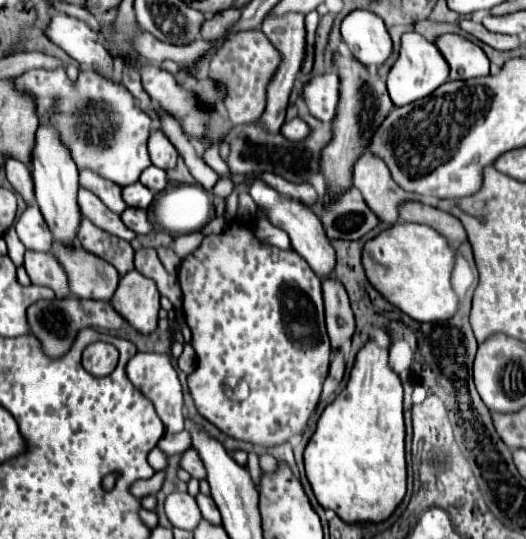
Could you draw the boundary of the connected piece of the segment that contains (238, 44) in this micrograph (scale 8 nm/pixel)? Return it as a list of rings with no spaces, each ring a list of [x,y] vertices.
[[[243,31],[243,35],[235,35],[235,39],[231,39],[231,43],[225,43],[223,51],[219,51],[215,59],[211,59],[209,75],[227,83],[227,99],[223,103],[233,125],[249,123],[251,119],[259,119],[263,115],[265,87],[271,71],[275,71],[275,63],[279,63],[279,55],[275,55],[275,47],[267,43],[267,37],[261,31]]]

